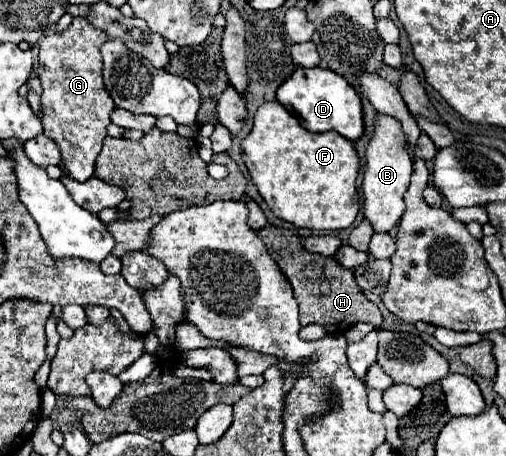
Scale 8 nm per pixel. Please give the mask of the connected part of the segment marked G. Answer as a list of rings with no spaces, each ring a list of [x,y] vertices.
[[[74,18],[64,32],[50,34],[40,42],[38,78],[44,88],[44,134],[60,146],[62,164],[78,182],[92,178],[94,160],[102,150],[106,126],[110,124],[110,112],[114,110],[114,102],[102,84],[100,46],[104,42],[106,34],[84,18]]]

